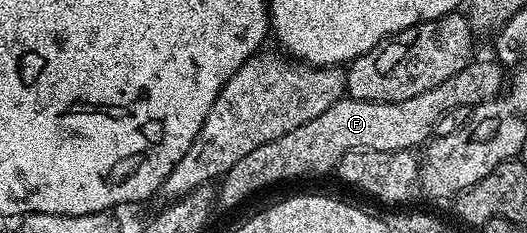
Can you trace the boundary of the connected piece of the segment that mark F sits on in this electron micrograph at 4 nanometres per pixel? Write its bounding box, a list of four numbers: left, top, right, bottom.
[220,58,503,207]

